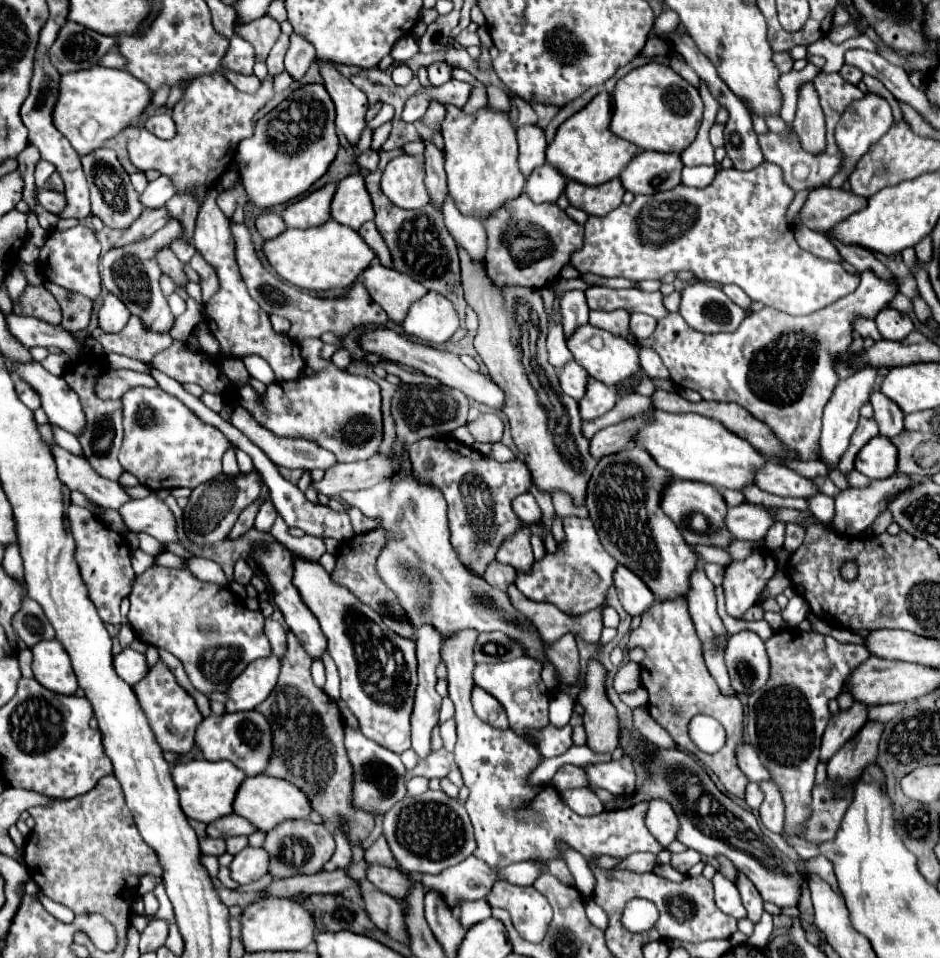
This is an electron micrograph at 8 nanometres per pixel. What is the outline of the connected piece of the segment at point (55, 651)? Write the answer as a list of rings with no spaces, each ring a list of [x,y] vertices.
[[[56,639],[36,643],[32,647],[32,655],[34,679],[40,685],[60,695],[72,695],[78,689],[76,675],[70,667],[70,657]]]

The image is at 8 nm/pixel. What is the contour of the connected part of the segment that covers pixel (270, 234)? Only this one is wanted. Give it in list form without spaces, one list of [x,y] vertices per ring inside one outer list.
[[[266,211],[266,213],[258,215],[258,219],[256,219],[256,229],[258,229],[258,233],[260,233],[264,239],[274,239],[276,235],[280,235],[280,233],[286,229],[286,223],[282,221],[280,215]]]

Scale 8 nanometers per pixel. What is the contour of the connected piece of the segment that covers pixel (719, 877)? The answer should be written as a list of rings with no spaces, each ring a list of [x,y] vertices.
[[[720,871],[714,875],[712,883],[714,883],[714,891],[716,891],[716,905],[724,913],[728,913],[728,915],[732,915],[736,919],[746,917],[746,909],[742,907],[740,893],[738,893],[736,885],[728,877],[724,877]]]

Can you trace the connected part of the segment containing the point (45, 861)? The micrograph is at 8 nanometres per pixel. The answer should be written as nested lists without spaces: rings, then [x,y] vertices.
[[[106,775],[96,783],[94,789],[90,789],[84,795],[64,799],[64,801],[56,799],[46,807],[30,807],[28,813],[36,821],[36,827],[32,829],[26,843],[28,875],[52,901],[66,905],[68,909],[74,911],[74,915],[98,913],[106,917],[114,925],[118,941],[124,941],[130,923],[130,905],[136,899],[134,891],[138,887],[138,877],[144,873],[162,875],[162,867],[156,859],[156,853],[138,835],[138,829],[134,827],[134,819],[124,803],[122,787],[116,781],[116,777]]]

